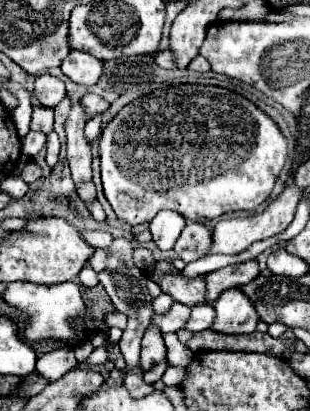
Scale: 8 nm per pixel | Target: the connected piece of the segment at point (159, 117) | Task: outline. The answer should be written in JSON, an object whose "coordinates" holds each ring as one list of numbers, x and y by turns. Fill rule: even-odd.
{"coordinates":[[216,85,156,89,126,105,102,129,100,137,104,195,116,217,128,225,152,221,162,209,172,209,186,221,216,219,230,211,254,211,270,197,286,157,288,141,280,127,246,97]]}

